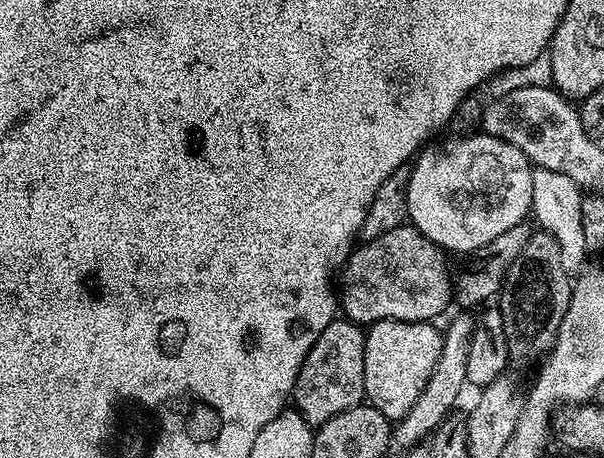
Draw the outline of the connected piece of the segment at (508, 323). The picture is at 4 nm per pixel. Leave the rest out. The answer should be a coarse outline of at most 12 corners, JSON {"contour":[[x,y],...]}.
{"contour":[[534,230],[501,286],[510,360],[553,350],[571,275]]}

